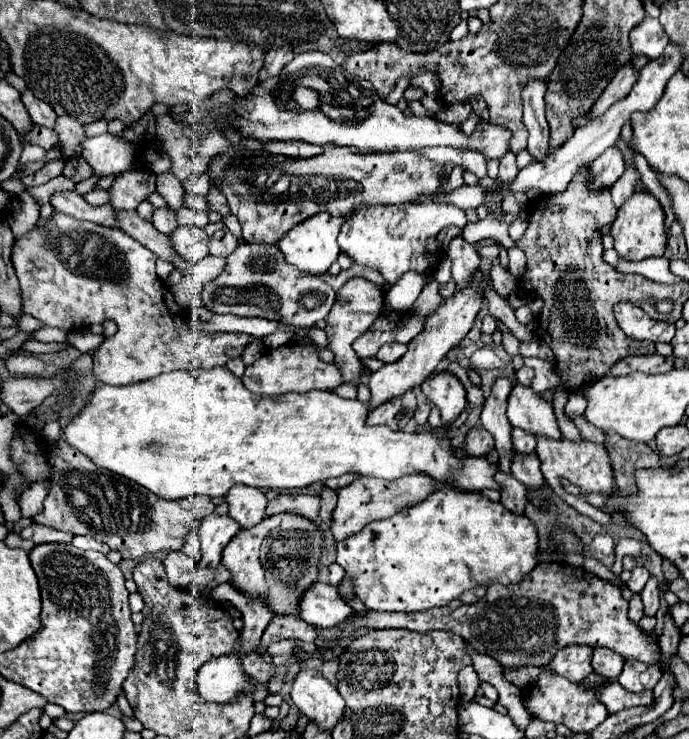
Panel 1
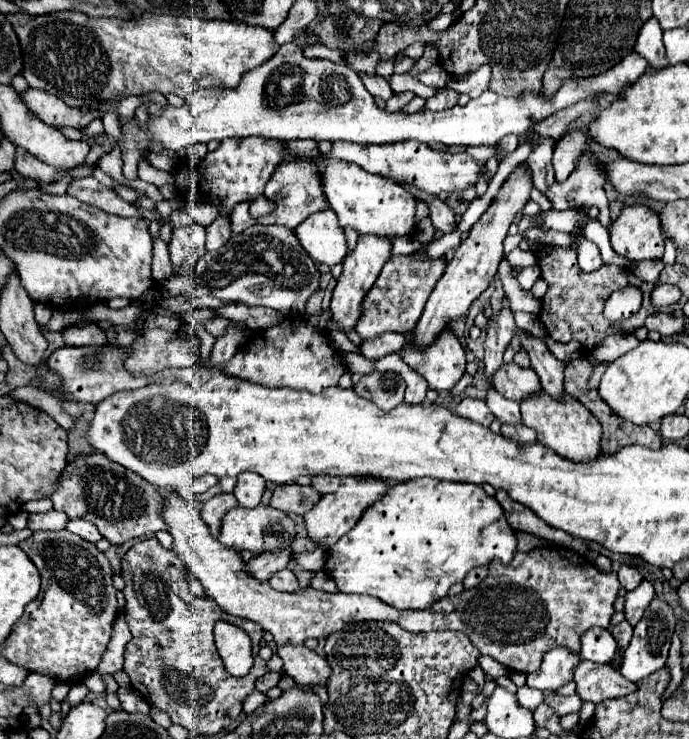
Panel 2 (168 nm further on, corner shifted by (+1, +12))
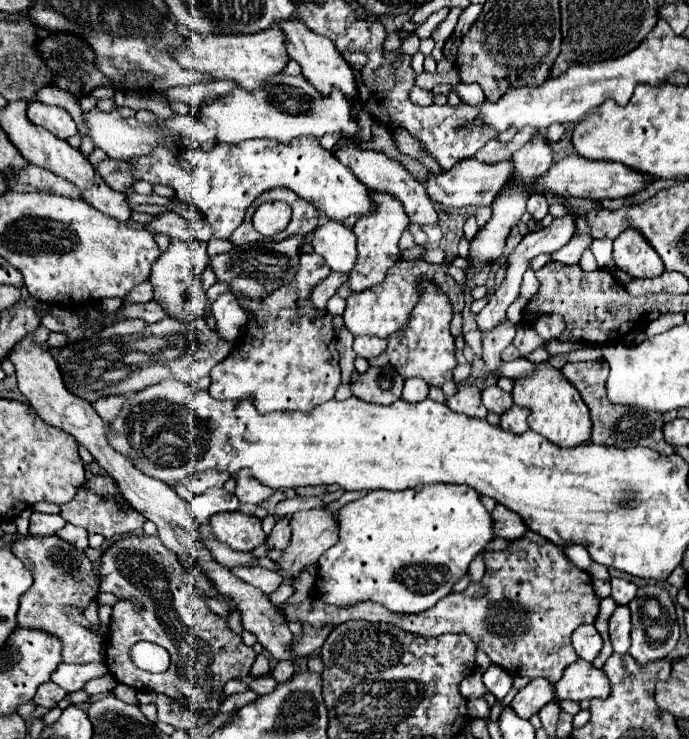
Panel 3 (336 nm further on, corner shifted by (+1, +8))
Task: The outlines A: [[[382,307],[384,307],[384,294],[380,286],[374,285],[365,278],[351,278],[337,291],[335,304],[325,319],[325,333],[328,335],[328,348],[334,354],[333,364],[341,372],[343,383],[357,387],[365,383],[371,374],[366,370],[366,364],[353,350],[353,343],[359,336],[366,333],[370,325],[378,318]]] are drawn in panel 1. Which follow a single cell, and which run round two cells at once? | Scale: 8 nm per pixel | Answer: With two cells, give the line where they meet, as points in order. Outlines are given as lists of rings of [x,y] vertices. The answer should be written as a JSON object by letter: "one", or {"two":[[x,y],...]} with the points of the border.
{"A":"one"}

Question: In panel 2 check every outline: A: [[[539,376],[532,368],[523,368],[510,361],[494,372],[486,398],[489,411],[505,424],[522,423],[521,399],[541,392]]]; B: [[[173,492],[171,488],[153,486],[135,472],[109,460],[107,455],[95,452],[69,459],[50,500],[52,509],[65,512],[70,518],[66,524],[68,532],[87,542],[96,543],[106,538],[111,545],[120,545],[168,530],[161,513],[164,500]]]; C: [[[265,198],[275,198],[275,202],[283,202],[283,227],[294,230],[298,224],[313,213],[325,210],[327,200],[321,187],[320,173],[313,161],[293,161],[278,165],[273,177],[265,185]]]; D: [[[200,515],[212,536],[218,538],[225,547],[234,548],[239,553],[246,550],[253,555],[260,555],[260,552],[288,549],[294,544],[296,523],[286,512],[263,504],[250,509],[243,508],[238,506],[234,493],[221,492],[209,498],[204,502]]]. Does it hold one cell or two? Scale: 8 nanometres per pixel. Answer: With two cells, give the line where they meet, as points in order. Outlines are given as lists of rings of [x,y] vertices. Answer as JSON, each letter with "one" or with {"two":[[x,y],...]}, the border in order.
{"A":{"two":[[491,388],[505,396],[519,403]]},"B":{"two":[[70,519],[77,517],[86,519],[102,537]]},"C":"one","D":{"two":[[237,505],[232,507],[220,520],[218,537]]}}

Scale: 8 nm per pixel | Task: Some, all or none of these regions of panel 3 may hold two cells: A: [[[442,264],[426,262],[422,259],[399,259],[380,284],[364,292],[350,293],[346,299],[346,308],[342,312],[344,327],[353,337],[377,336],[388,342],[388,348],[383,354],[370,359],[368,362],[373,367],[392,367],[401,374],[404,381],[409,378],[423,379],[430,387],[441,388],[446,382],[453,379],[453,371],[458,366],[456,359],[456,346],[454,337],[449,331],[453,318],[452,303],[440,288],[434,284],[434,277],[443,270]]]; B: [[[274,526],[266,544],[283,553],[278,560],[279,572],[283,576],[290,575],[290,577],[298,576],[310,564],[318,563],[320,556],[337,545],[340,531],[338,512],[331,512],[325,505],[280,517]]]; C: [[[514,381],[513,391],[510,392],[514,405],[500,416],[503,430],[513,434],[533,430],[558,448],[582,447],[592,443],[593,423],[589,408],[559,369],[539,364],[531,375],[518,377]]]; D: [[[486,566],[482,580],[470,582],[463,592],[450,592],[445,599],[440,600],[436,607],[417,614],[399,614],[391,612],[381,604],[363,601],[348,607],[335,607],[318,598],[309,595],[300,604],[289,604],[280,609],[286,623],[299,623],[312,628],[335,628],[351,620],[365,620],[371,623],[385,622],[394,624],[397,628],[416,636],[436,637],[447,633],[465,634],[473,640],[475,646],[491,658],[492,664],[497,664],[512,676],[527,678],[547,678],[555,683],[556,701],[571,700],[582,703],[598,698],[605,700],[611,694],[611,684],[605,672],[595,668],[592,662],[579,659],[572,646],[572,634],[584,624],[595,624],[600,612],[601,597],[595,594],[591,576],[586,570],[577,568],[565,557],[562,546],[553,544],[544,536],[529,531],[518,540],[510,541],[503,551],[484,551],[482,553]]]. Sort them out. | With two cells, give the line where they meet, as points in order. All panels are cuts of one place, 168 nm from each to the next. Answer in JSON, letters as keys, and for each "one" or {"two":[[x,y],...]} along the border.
{"A":{"two":[[433,283],[424,281],[421,284],[420,297],[408,321],[399,331],[386,339]]},"B":{"two":[[291,516],[289,518],[290,542],[283,553]]},"C":{"two":[[514,405],[519,405],[528,412],[526,421],[530,429]]},"D":{"two":[[578,659],[573,661],[562,672],[561,677],[556,683]]}}

